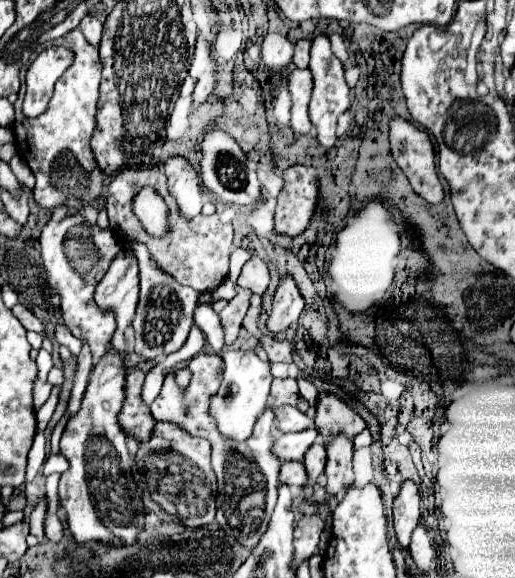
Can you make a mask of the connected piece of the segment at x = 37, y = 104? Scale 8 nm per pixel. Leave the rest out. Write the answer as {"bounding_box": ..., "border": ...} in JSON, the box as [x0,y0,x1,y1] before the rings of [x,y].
{"bounding_box":[23,46,73,118],"border":[[[49,46],[33,60],[33,64],[27,70],[25,84],[27,94],[23,102],[23,114],[33,118],[45,112],[55,80],[73,64],[73,50],[65,46]]]}

